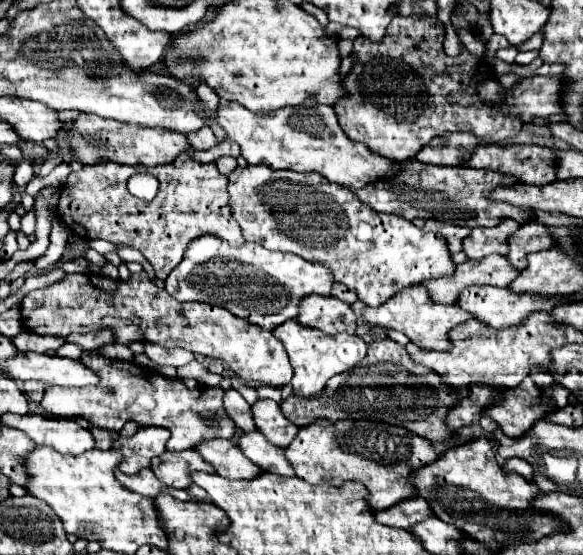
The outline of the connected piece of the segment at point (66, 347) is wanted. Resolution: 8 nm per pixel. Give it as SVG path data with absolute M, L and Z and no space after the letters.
M64 344L57 351L56 355L60 357L67 357L73 360L79 360L80 356L84 352L90 352L92 350L84 350L80 348L80 346L76 346L76 344Z

